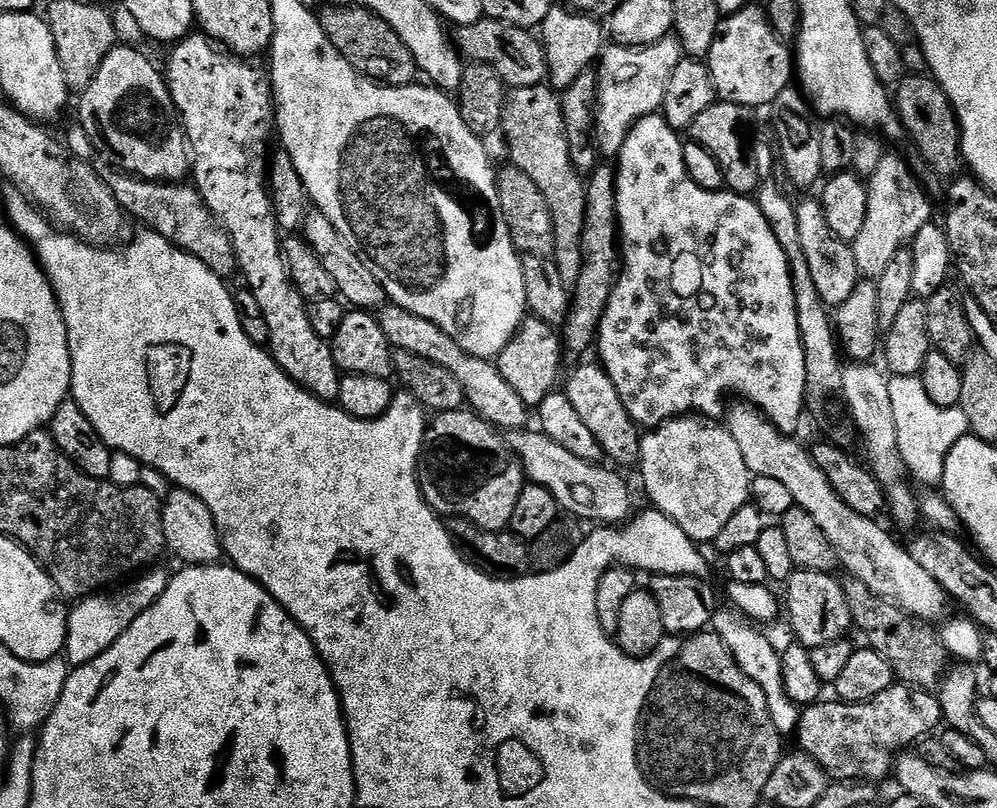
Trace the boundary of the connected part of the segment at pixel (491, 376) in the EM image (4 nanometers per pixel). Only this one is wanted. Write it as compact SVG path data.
M392 310L392 313L382 320L382 331L393 349L400 351L401 348L402 351L408 352L404 354L409 357L435 364L441 372L451 374L456 383L464 390L467 407L486 423L492 425L493 429L520 430L527 425L524 423L530 416L529 408L518 398L518 394L514 394L514 390L510 390L510 386L506 386L505 380L498 374L492 360L474 358L466 354L458 346L458 342L454 342L454 338L450 338L438 326L409 312Z

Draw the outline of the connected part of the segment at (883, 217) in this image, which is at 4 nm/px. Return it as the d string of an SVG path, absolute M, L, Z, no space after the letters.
M892 154L885 155L874 174L867 177L868 197L866 198L866 218L858 238L851 241L850 247L854 262L858 264L861 277L875 278L886 270L886 265L898 254L898 250L909 247L912 239L933 219L932 208L924 197L922 189L916 185L908 168Z

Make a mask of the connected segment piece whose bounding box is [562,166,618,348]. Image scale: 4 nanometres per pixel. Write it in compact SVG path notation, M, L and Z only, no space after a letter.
M600 166L591 173L586 184L586 207L580 230L580 256L584 261L580 267L578 282L570 292L568 319L562 325L563 339L565 336L572 348L580 348L583 344L591 345L597 335L600 318L608 305L612 286L618 279L617 252L618 225L614 203L614 172L611 167Z

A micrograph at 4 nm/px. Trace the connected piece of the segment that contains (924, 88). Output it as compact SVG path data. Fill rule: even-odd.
M905 75L894 92L894 112L900 115L901 126L908 131L913 146L920 151L925 166L934 175L947 178L961 175L960 124L956 120L956 113L952 111L952 105L931 75Z

